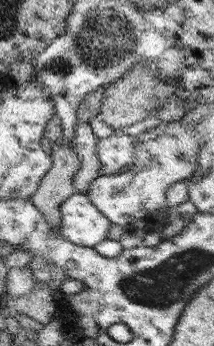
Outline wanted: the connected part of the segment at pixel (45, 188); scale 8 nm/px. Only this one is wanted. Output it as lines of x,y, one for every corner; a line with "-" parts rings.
63,136
61,139
60,145
52,146
51,168
41,179
37,192
29,198
43,214
43,218
49,220
55,232
60,232
60,206
75,193
73,177
81,169
81,160
73,150
73,142
65,142

